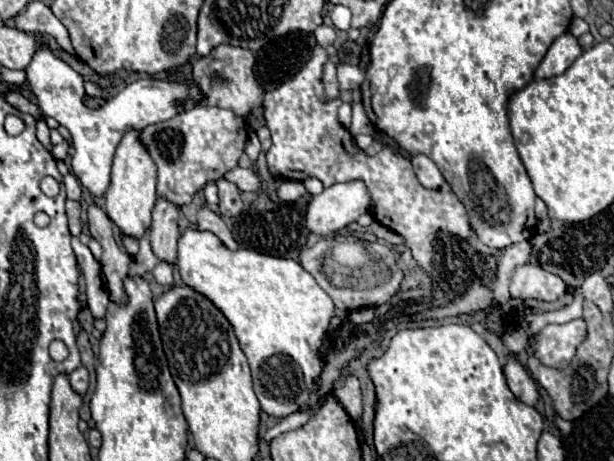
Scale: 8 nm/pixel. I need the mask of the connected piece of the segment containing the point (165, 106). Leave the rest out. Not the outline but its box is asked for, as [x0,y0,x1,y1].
[25,48,205,196]

